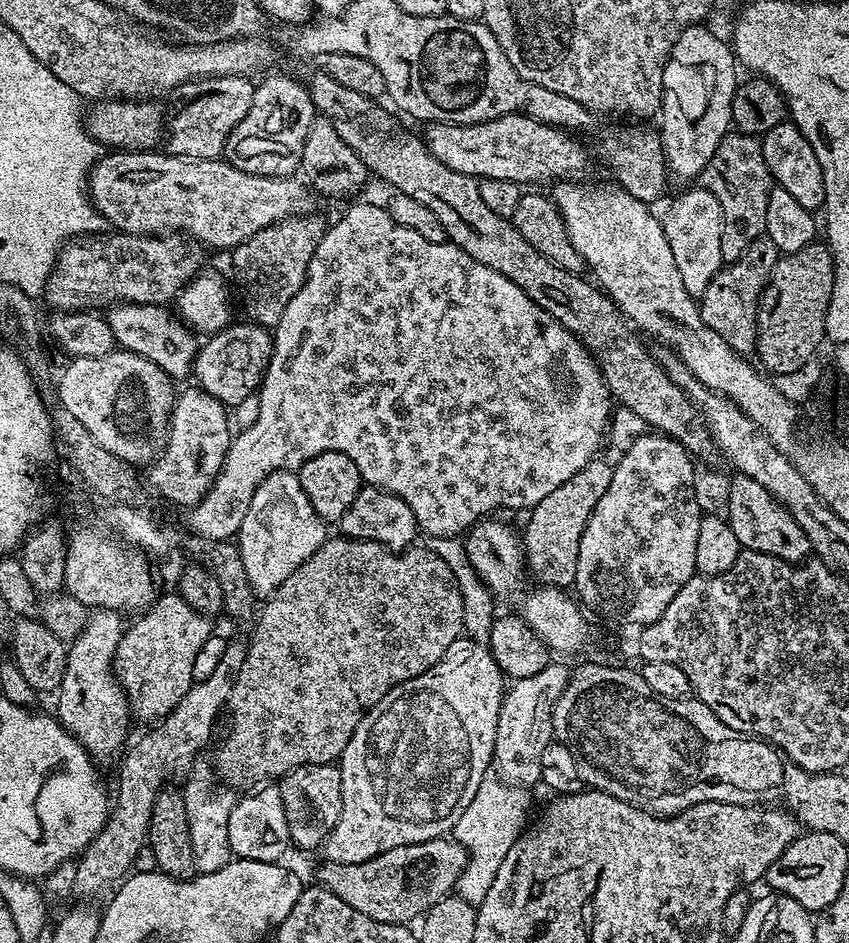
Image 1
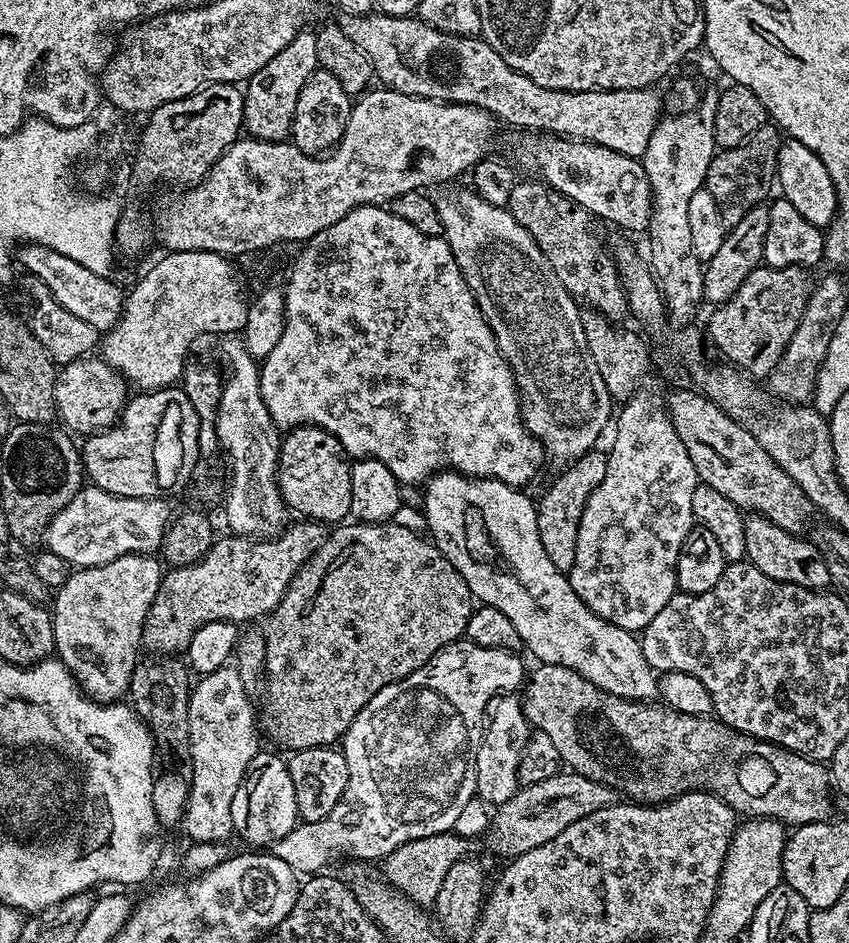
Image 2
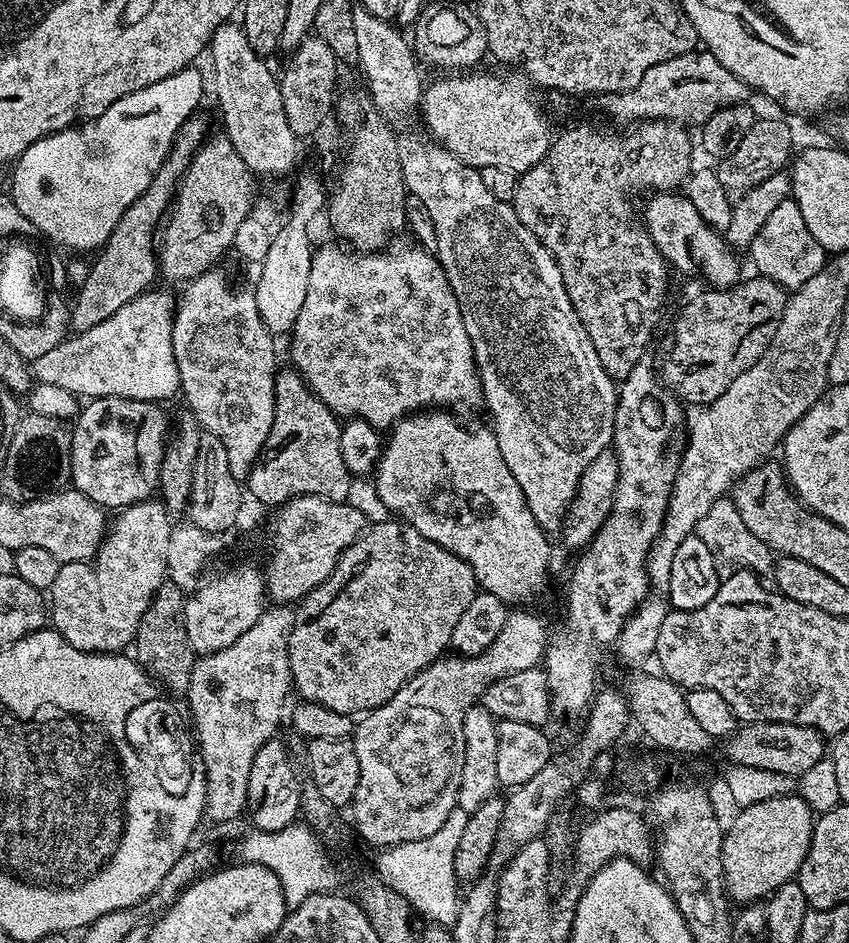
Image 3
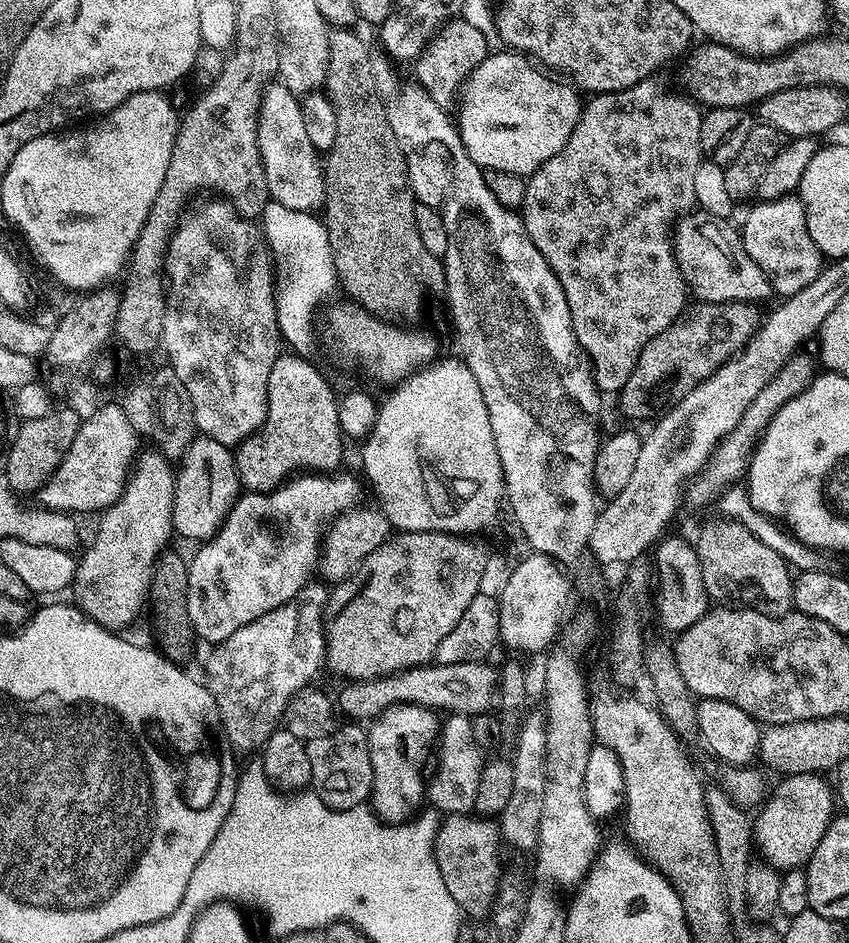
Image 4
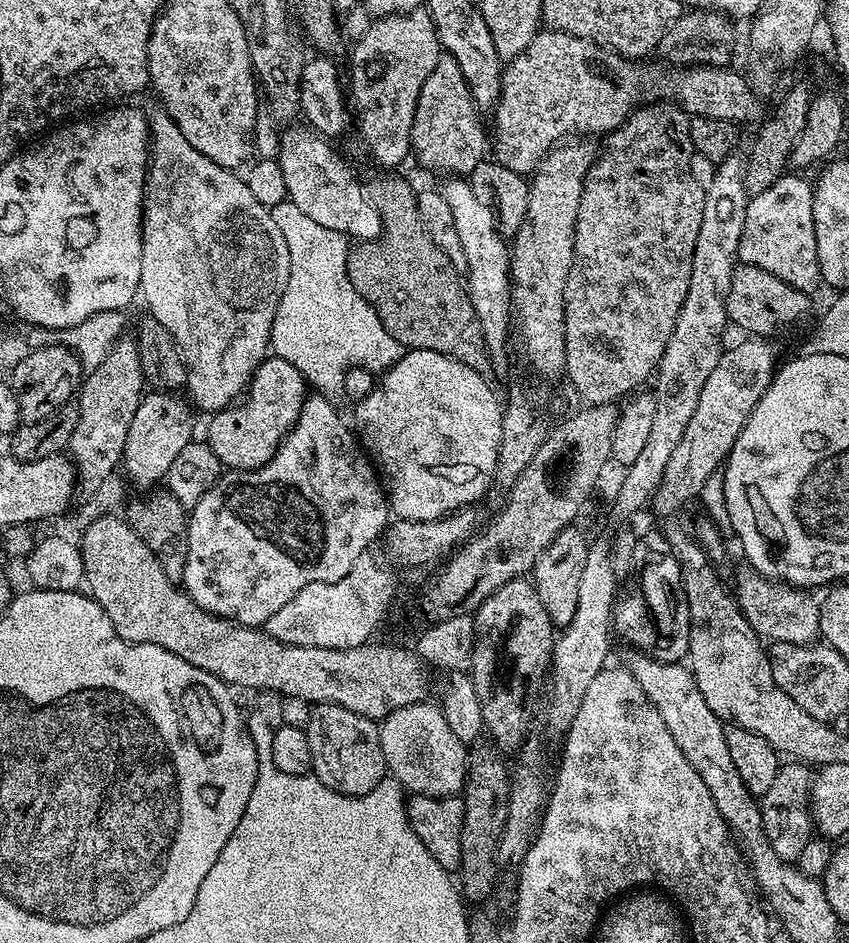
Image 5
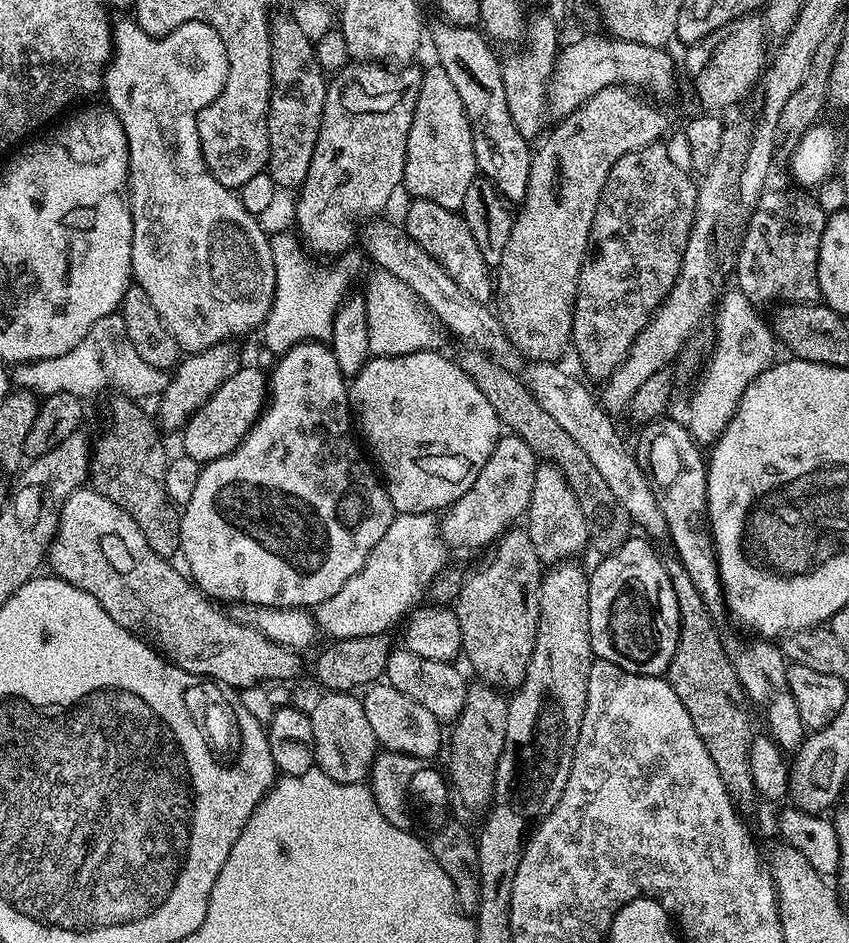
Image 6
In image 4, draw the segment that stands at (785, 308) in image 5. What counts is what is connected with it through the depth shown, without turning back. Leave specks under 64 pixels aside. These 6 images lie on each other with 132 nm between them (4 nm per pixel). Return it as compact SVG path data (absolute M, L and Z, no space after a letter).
M703 210L693 211L679 221L678 227L674 232L674 247L676 249L676 260L679 262L680 269L684 275L684 283L688 286L688 291L697 301L706 304L752 304L759 305L759 300L764 300L767 296L773 295L772 283L766 278L766 274L746 254L744 237L727 219L719 216L710 216Z

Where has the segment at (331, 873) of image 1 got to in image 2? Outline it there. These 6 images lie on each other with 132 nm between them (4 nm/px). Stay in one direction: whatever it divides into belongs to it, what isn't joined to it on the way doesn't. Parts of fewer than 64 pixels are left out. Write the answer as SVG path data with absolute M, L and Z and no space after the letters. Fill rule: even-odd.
M571 770L555 772L542 782L517 787L516 793L493 811L486 833L488 848L503 858L521 856L526 850L534 850L534 846L542 846L542 842L558 838L566 826L574 826L586 814L594 814L594 810L602 810L617 800L616 789L602 782L594 782ZM455 831L434 834L430 838L418 838L400 844L382 861L382 876L406 900L421 906L435 905L438 890L454 862L465 859L472 848L473 841L467 836L457 836Z

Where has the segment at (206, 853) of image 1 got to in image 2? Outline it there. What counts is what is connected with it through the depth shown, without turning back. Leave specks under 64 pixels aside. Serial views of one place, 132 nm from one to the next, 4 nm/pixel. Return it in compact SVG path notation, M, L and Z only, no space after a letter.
M225 666L195 681L188 697L188 757L192 760L192 778L188 785L188 805L184 811L182 829L189 841L201 844L218 844L233 835L230 806L234 806L234 794L242 786L246 770L262 744L256 737L258 712L254 702L242 686L235 666Z

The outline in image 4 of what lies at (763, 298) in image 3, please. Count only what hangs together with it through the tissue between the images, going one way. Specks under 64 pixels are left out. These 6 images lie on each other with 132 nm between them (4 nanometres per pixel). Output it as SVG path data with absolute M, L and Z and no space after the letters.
M693 303L683 316L662 330L658 338L650 338L646 350L638 354L634 374L626 378L626 386L622 386L618 393L621 414L649 422L664 415L747 345L762 323L760 310L752 304Z

